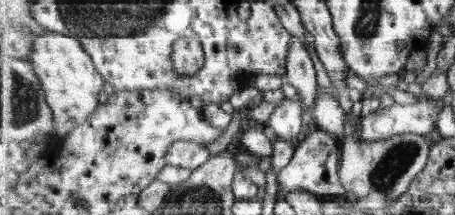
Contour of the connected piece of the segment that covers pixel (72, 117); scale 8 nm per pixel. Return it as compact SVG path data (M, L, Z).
M42 31L33 39L33 51L29 60L45 88L46 98L55 116L55 135L65 137L77 125L84 123L99 107L99 92L103 88L104 76L98 71L92 55L76 37L58 32Z

